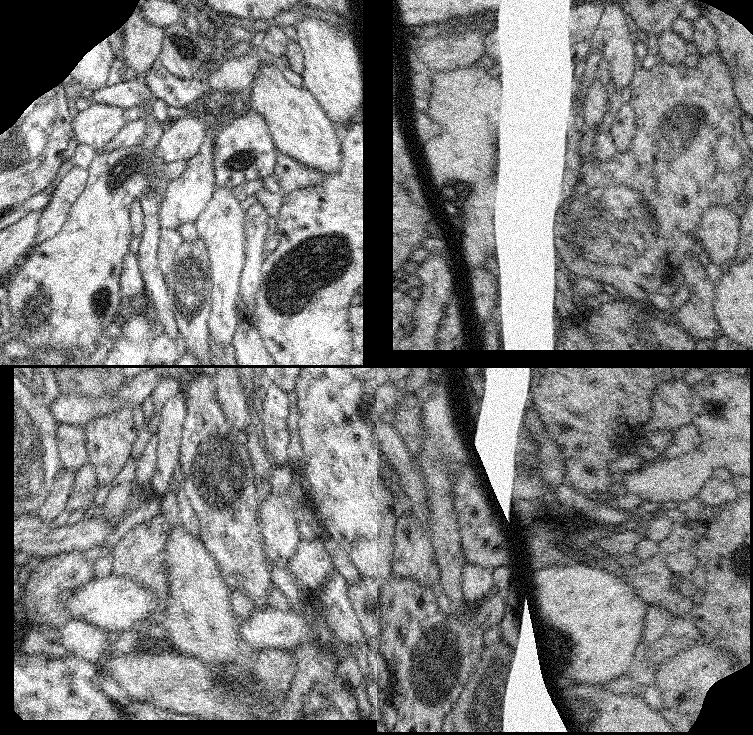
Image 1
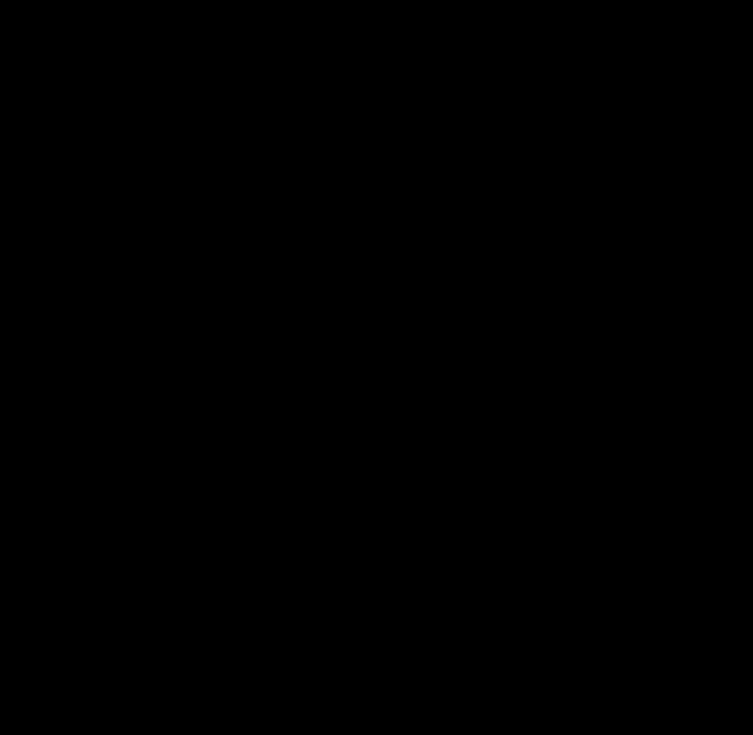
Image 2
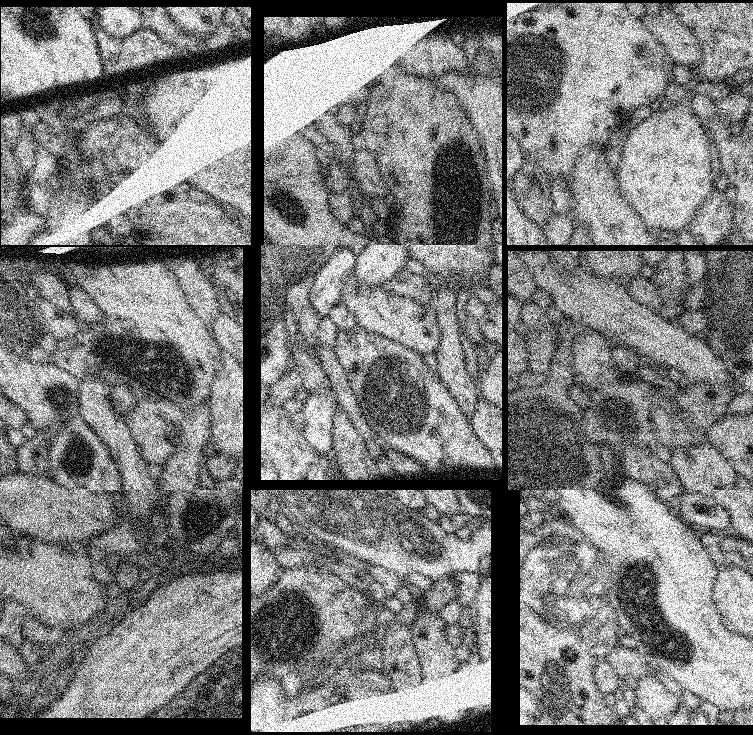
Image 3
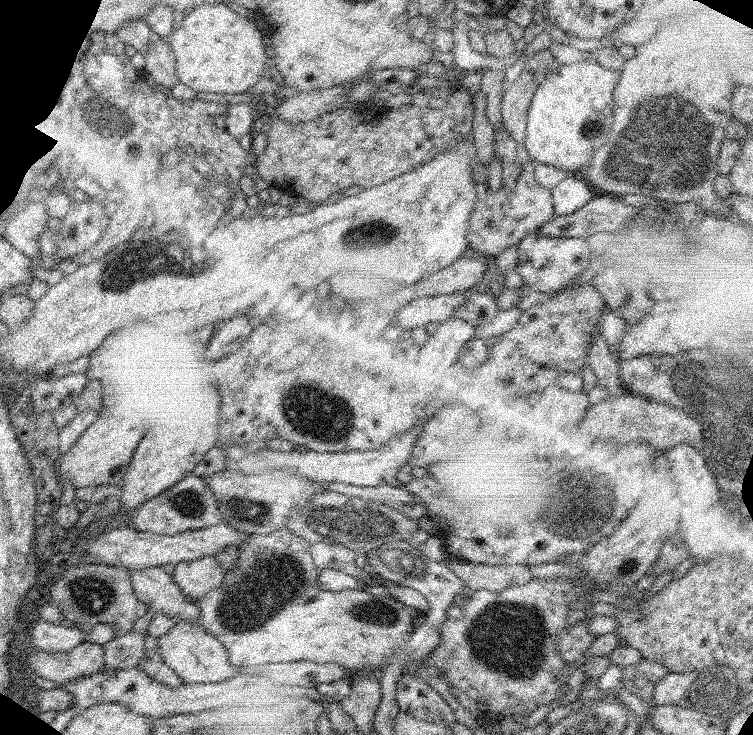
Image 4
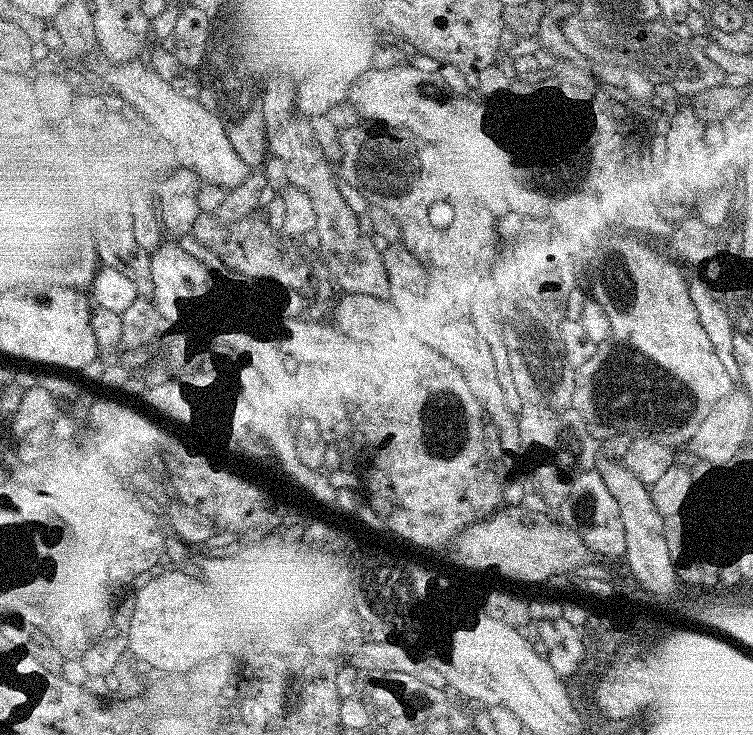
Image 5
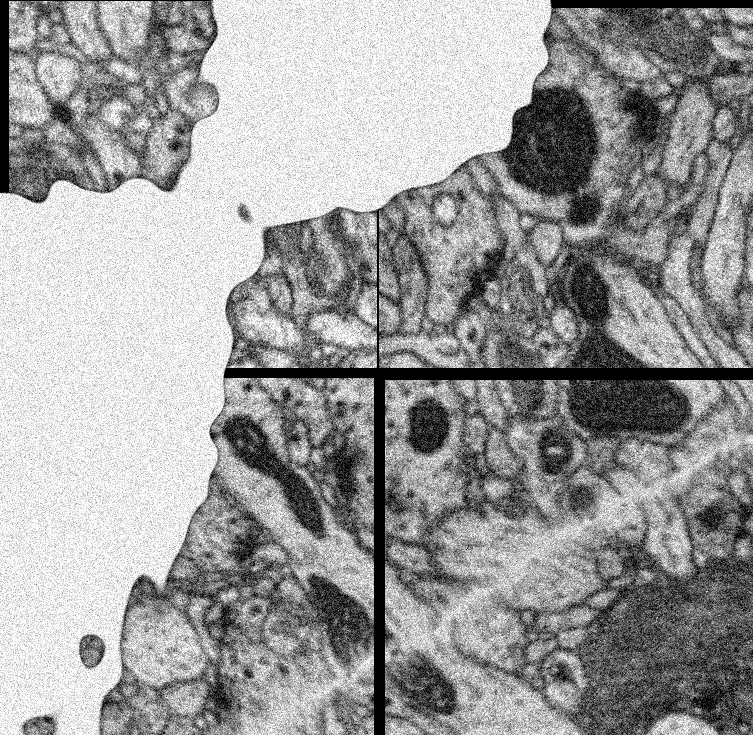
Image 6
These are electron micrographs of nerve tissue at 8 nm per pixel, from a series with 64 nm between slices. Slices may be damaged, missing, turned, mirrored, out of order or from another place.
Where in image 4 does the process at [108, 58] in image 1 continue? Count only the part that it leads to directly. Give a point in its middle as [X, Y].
[104, 731]

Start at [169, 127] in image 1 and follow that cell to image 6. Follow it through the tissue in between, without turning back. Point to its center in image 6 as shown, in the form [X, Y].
[648, 460]

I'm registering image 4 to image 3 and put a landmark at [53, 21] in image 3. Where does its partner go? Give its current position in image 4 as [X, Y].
[588, 143]

